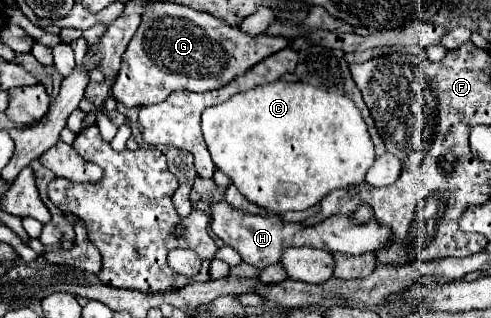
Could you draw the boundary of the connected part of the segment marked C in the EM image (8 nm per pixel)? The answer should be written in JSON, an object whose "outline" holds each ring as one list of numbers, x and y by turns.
{"outline":[[279,79,237,93,219,105,207,107,203,111,201,127,213,163,233,181,241,195,249,203,279,215,317,205,333,189,363,183,367,169,375,161,373,141,355,103,345,95,329,93,309,83,289,83]]}

